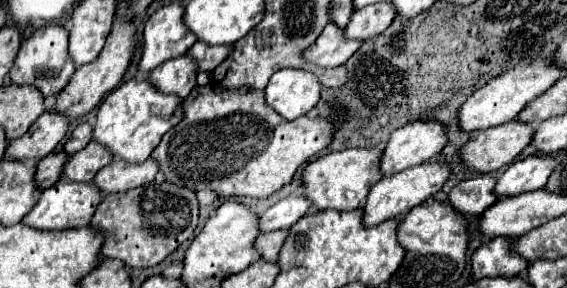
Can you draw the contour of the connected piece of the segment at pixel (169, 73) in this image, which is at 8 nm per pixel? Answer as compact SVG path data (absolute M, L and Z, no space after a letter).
M184 53L180 57L164 61L164 65L158 65L150 73L150 83L162 93L176 93L184 99L196 87L196 73L196 61L188 53Z

